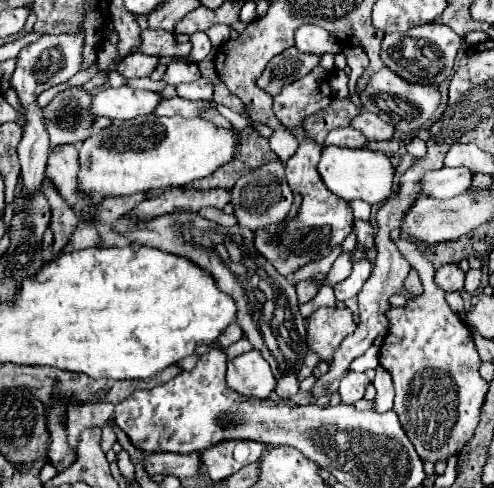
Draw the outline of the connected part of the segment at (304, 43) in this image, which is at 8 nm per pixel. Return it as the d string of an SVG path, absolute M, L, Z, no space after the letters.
M301 26L295 32L295 48L299 52L311 52L311 54L337 54L341 50L341 42L333 38L329 32L325 32L319 26Z

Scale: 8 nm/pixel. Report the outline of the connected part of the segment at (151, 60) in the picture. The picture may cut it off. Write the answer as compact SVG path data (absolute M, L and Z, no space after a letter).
M135 52L133 56L121 60L121 68L117 68L117 72L121 72L125 78L145 78L157 68L157 64L159 64L157 56Z

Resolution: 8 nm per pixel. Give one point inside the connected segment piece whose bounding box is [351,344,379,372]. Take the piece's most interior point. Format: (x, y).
(369, 360)

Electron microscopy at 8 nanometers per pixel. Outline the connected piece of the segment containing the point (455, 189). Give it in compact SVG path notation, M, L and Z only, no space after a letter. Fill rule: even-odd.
M441 168L429 172L421 184L423 192L435 198L453 198L465 192L473 182L473 172L467 168Z

